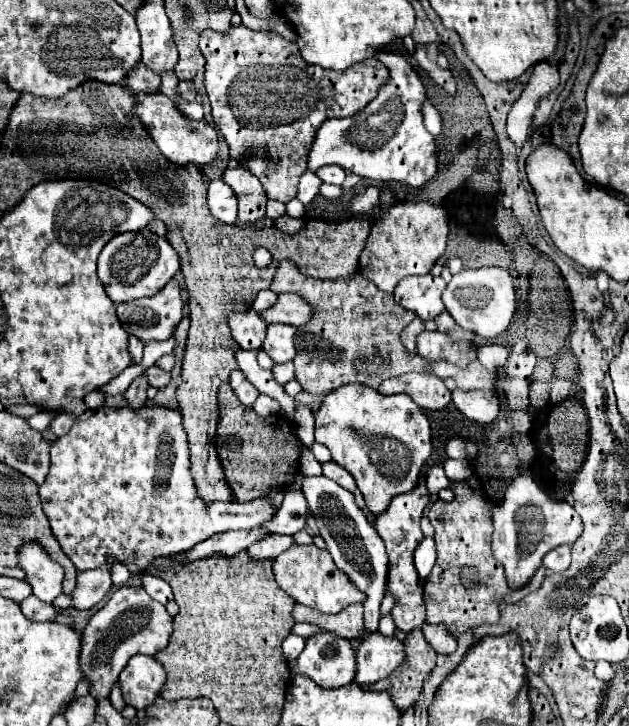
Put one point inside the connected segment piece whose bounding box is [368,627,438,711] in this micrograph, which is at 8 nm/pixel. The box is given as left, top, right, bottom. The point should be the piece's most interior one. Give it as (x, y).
(404, 685)

